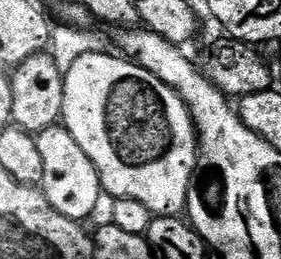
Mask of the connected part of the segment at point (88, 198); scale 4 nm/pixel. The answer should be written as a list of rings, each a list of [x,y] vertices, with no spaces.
[[[55,126],[39,132],[36,139],[40,146],[40,159],[44,162],[44,178],[40,185],[42,193],[52,207],[64,214],[64,218],[89,221],[96,207],[96,200],[103,193],[96,166],[92,166],[88,154],[80,150],[80,142],[72,138],[65,126]]]

